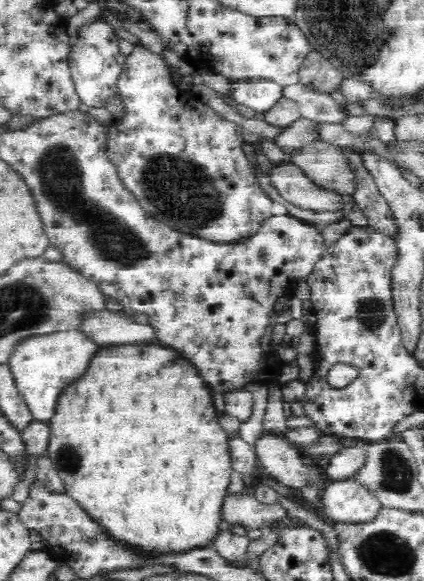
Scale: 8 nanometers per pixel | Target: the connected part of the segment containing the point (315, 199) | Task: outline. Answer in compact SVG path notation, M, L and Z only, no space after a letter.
M288 161L273 165L268 176L279 194L301 210L311 210L317 214L331 212L341 216L341 219L359 210L352 195L342 195L337 191L317 186L299 167L293 166Z

